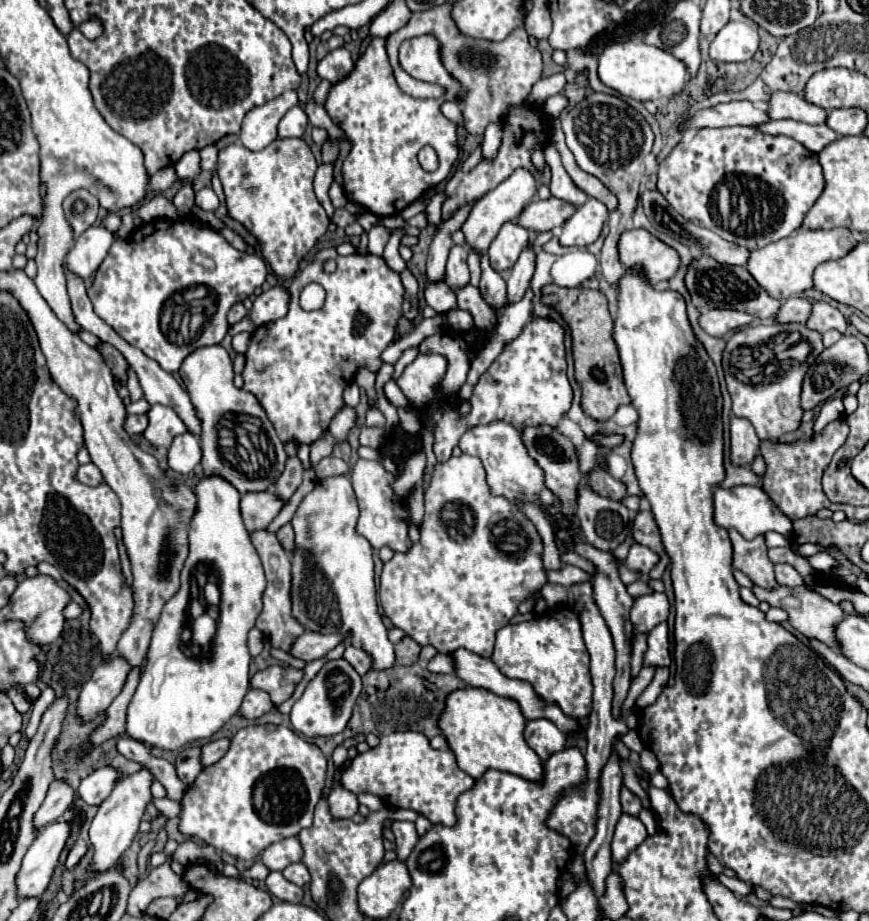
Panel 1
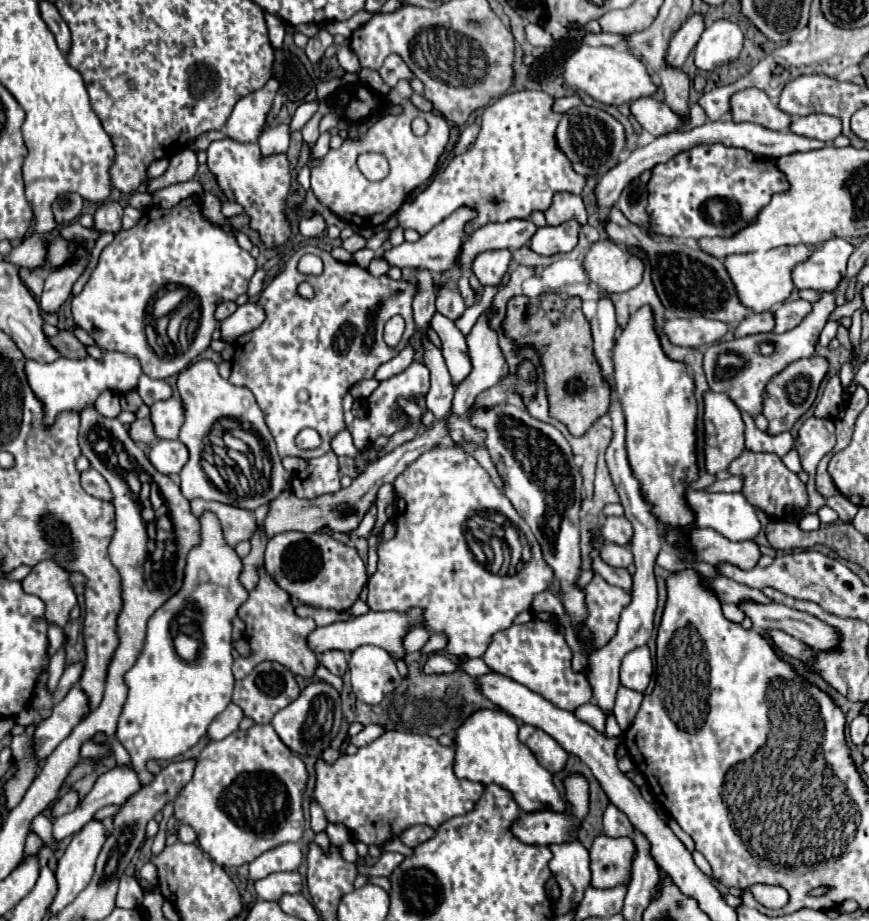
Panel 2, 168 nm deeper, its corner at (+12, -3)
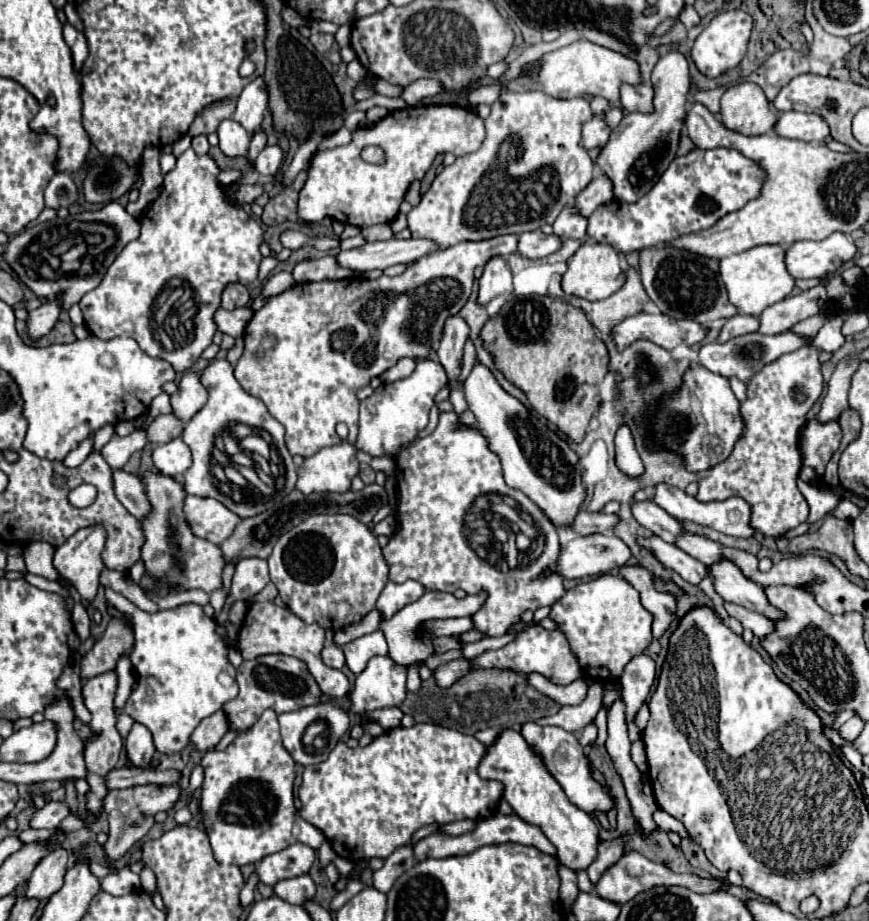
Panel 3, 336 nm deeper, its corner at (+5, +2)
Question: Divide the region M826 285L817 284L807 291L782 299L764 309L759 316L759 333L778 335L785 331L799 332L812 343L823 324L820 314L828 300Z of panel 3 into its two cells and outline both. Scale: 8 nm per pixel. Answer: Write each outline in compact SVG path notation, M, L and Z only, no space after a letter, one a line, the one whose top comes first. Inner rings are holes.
M817 284L807 291L782 299L764 309L759 316L759 333L778 335L790 331L797 323L820 314L828 300L826 285Z
M821 314L812 315L812 317L808 317L808 319L797 323L793 327L792 332L799 332L800 335L807 336L808 344L811 344L815 335L818 334L819 329L822 328L823 320Z

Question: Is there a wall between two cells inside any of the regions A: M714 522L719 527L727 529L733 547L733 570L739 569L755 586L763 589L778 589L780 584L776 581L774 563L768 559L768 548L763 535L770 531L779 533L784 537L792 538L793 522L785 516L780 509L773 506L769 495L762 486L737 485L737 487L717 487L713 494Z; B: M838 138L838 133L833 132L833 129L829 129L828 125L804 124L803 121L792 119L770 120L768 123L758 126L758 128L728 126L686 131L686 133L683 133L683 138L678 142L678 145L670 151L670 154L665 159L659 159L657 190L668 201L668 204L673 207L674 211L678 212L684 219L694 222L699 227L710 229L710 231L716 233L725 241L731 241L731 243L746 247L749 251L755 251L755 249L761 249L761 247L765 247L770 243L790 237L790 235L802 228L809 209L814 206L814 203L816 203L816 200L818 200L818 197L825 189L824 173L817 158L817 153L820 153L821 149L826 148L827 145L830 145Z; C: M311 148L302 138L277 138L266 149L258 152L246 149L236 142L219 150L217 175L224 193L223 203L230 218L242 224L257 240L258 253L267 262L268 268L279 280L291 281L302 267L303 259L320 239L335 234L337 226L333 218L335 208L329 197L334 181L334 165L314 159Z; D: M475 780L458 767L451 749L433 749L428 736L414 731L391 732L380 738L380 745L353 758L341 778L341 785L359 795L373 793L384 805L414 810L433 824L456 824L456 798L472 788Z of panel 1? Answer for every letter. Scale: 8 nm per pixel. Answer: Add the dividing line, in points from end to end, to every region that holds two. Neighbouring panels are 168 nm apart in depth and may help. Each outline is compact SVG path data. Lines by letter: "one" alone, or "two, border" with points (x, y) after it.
A: two, border (727, 529), (733, 528), (746, 539), (754, 538), (760, 534), (762, 536)
B: two, border (757, 128), (770, 134), (791, 136), (816, 154)
C: two, border (320, 162), (315, 170), (313, 190), (328, 218), (328, 233)
D: one

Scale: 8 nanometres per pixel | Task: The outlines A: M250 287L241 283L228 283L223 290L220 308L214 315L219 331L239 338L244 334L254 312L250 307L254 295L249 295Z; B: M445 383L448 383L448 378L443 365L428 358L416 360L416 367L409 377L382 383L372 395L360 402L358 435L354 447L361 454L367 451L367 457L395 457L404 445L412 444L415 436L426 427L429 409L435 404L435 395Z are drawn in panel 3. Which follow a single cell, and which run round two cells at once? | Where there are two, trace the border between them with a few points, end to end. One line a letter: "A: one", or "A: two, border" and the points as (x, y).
A: two, border (248, 305), (244, 304), (230, 310), (220, 308)
B: one

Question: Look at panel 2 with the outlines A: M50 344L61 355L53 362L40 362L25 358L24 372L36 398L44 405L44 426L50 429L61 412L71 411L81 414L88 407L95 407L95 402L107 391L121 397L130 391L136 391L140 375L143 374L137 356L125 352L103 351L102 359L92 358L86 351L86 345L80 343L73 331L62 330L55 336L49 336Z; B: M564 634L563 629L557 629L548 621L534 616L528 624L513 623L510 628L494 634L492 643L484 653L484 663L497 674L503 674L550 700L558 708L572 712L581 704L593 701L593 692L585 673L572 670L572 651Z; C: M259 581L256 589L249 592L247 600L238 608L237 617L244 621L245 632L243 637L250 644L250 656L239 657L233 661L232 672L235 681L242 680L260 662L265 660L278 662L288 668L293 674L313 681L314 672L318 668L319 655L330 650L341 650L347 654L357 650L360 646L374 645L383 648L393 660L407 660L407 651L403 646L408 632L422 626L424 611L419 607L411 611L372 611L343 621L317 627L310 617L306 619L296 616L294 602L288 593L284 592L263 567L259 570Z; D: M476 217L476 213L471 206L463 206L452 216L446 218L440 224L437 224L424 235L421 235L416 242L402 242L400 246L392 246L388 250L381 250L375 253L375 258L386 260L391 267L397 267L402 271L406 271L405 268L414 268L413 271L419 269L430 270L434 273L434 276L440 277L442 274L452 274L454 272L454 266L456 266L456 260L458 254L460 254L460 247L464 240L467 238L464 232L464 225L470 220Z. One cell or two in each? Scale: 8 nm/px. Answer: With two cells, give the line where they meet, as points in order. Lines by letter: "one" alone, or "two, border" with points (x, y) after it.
A: two, border (88, 355), (79, 358), (61, 357)
B: one
C: two, border (317, 627), (307, 636), (307, 644), (318, 655)
D: one

